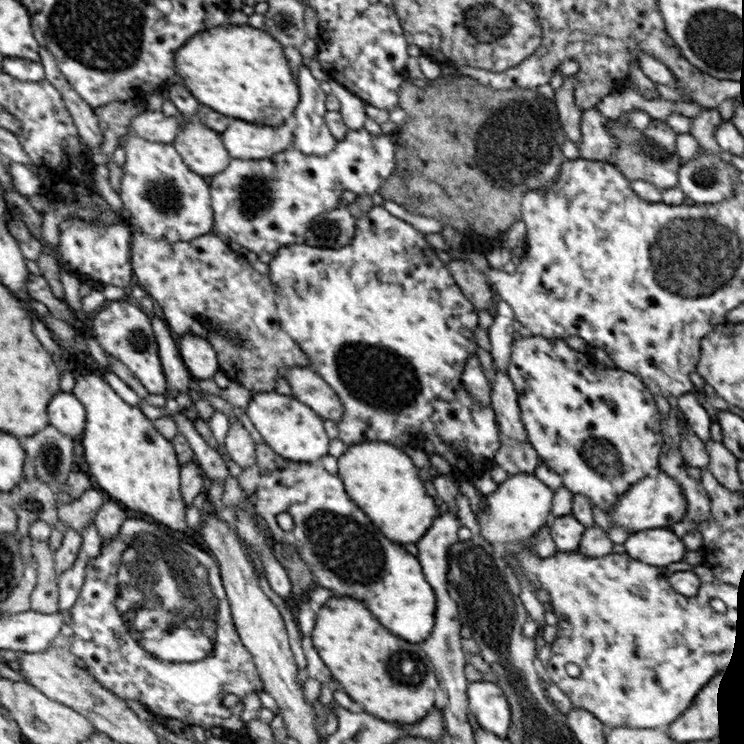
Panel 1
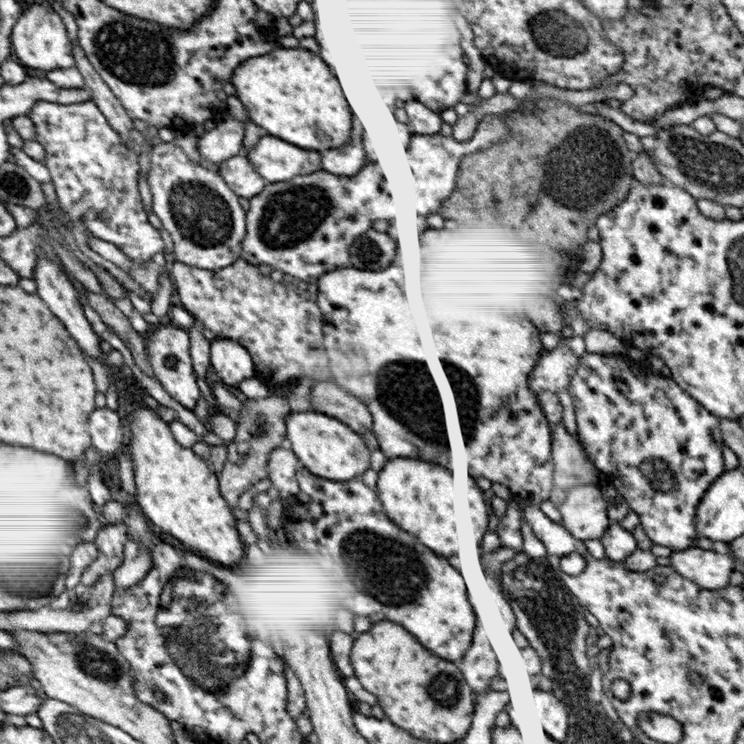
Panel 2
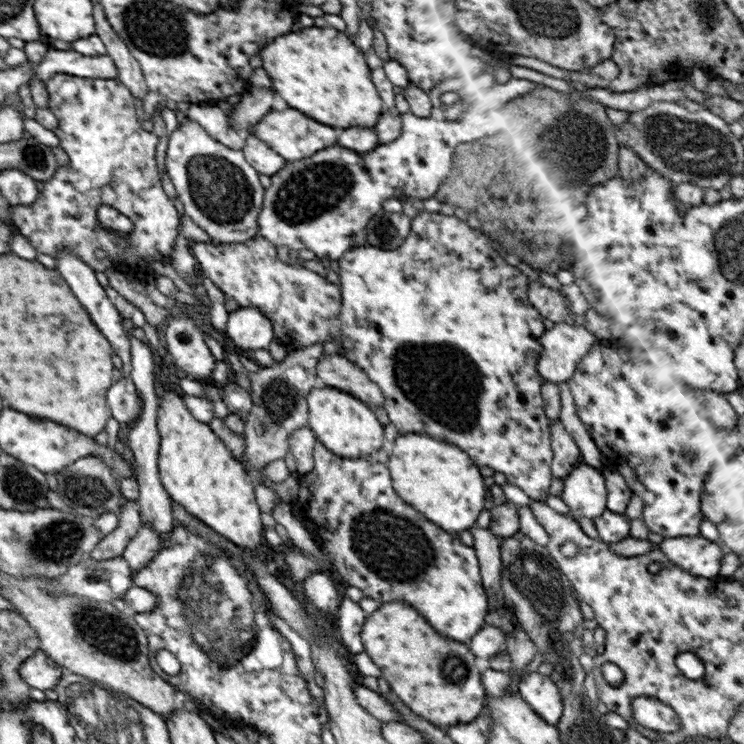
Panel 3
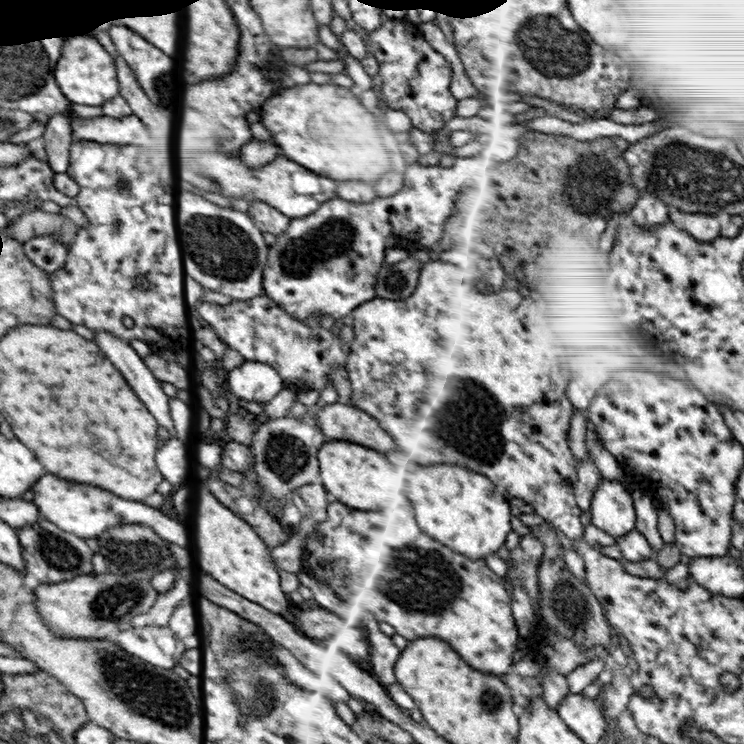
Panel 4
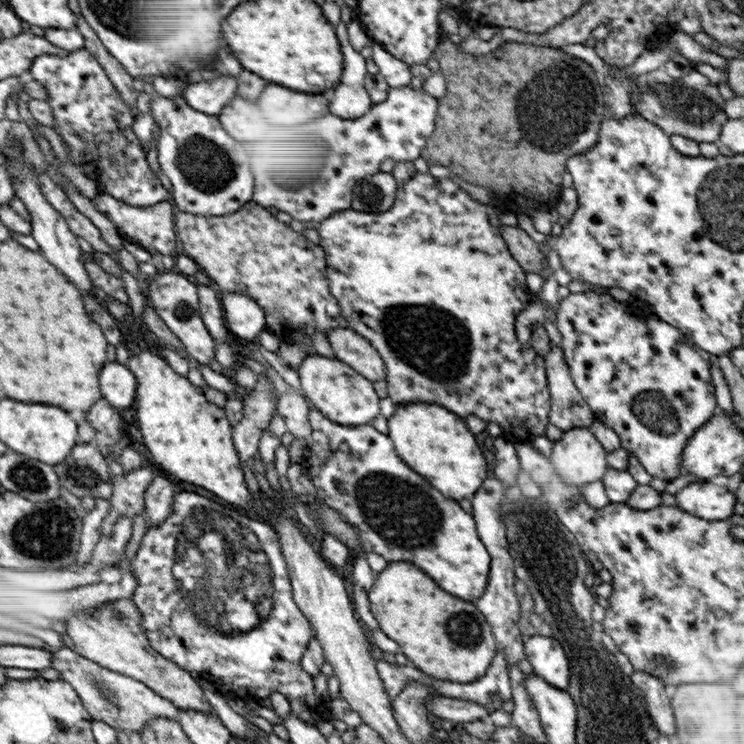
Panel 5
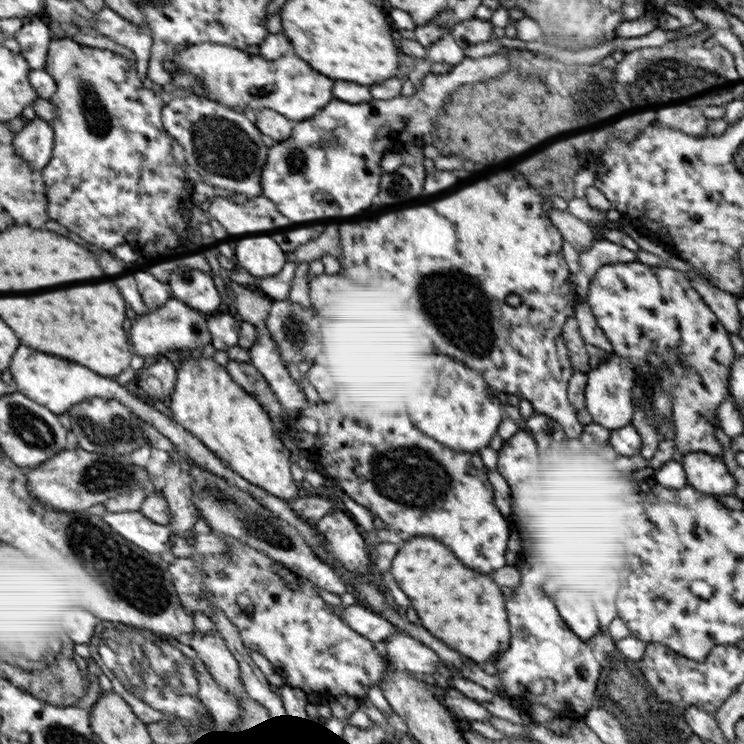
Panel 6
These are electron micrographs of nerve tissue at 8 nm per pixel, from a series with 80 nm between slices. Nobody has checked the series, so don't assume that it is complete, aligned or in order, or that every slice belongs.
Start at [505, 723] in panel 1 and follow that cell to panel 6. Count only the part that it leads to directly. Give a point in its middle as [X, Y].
[576, 609]

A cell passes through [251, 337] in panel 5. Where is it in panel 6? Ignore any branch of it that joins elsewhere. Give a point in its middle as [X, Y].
[256, 254]

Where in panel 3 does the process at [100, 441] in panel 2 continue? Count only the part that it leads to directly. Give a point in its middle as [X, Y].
[126, 405]

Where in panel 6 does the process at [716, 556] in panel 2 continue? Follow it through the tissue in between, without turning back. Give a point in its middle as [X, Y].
[709, 474]

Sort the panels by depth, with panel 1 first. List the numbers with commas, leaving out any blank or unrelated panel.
1, 5, 2, 3, 4, 6

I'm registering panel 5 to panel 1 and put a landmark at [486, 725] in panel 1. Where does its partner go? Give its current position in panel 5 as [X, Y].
[546, 682]

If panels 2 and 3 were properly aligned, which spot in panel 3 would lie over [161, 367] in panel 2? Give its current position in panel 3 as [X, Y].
[179, 340]

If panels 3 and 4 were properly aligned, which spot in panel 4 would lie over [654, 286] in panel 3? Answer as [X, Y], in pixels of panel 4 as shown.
[677, 315]

